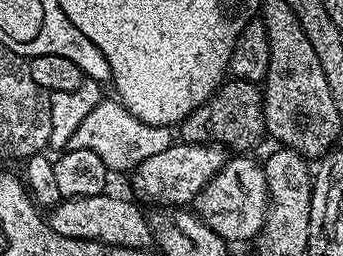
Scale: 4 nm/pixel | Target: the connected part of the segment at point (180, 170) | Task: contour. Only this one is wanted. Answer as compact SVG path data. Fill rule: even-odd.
M173 143L166 151L149 156L136 166L138 185L166 207L182 207L193 202L198 192L222 170L228 153L217 143Z

